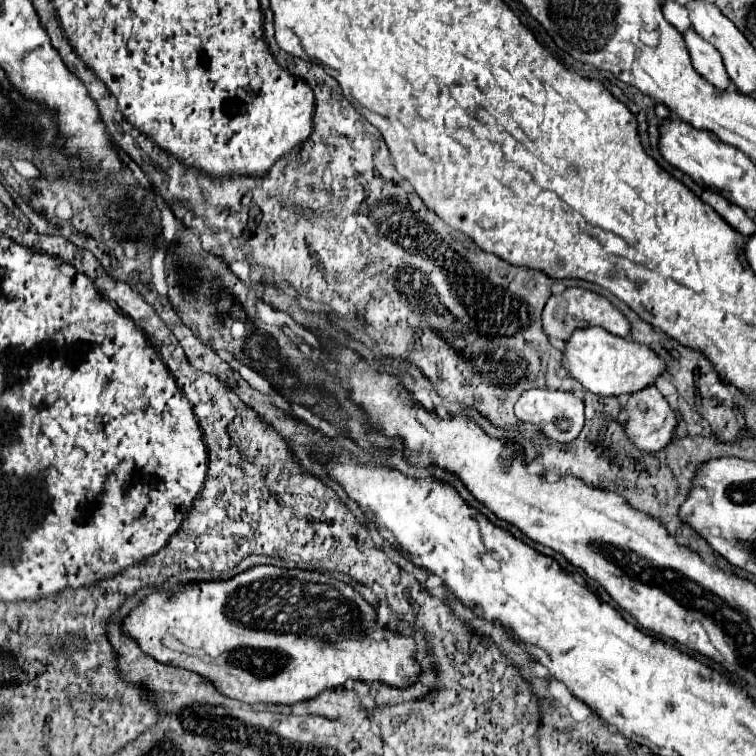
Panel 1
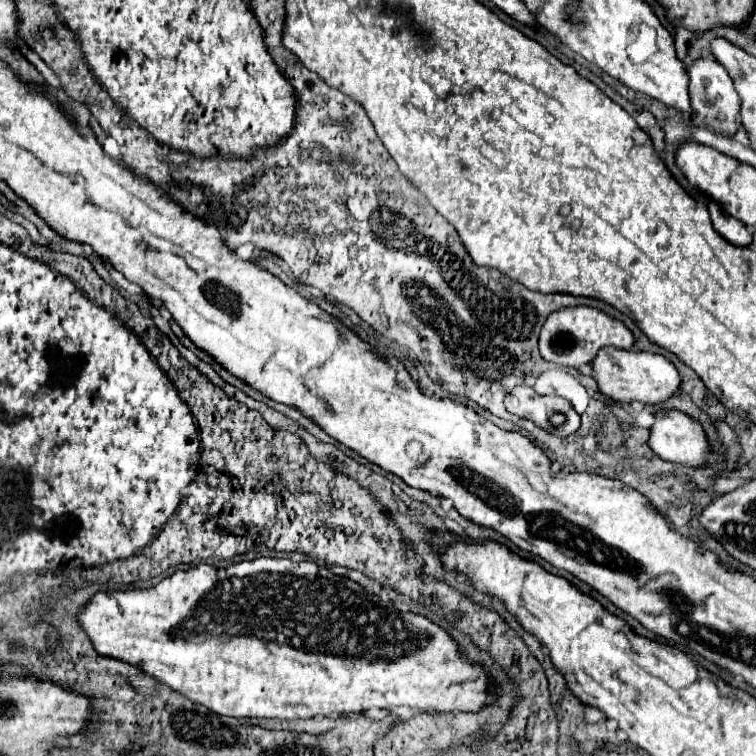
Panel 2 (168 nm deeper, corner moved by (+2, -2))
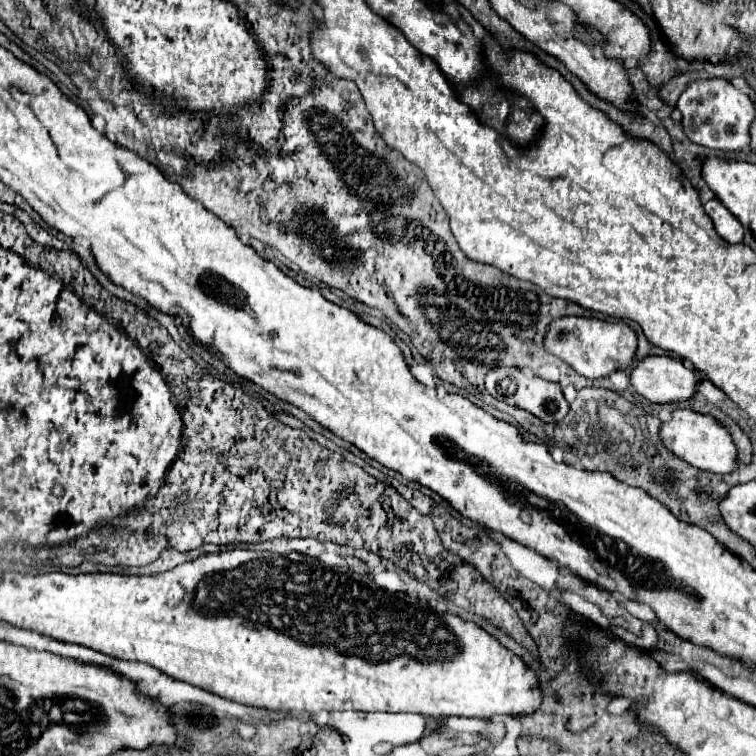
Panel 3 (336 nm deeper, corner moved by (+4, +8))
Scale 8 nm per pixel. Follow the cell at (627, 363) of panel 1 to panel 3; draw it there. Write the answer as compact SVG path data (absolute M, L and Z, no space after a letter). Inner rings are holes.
M649 356L629 372L633 388L655 404L691 400L699 378L681 360L669 356Z

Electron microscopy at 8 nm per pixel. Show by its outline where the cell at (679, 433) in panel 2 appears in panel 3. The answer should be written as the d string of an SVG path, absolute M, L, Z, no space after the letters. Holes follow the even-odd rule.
M675 410L671 422L665 422L661 428L661 440L673 454L677 454L695 468L719 474L731 474L737 468L737 446L733 444L731 434L721 422L717 422L709 414L699 414L693 410Z

